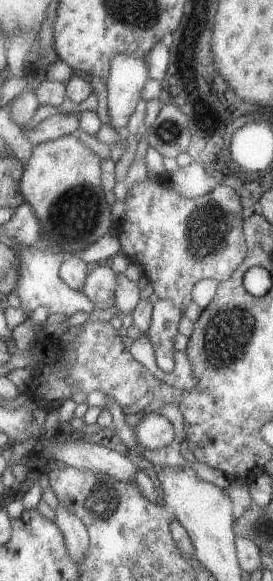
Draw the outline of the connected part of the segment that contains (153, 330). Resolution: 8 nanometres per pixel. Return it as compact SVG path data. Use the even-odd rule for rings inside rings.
M157 300L151 309L151 324L146 336L154 351L154 362L160 370L168 372L173 367L173 335L177 332L178 320L182 313L170 300Z

